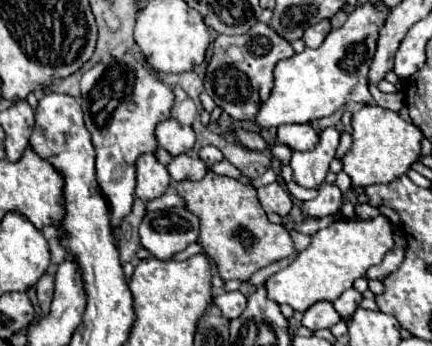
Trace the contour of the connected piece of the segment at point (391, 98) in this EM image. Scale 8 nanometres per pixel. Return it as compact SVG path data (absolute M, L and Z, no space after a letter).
M370 87L370 93L374 97L374 103L384 107L384 109L392 109L392 111L400 111L404 107L404 95L402 93L382 93L378 87Z

